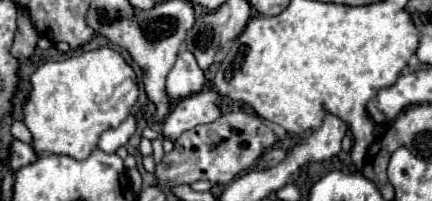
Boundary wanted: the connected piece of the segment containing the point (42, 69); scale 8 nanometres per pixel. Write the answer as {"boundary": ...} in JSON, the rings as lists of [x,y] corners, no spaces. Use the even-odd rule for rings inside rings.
{"boundary":[[[100,47],[64,61],[46,61],[30,75],[30,93],[22,105],[24,125],[32,133],[36,155],[56,153],[86,159],[106,129],[118,127],[138,99],[132,67],[120,53]]]}

